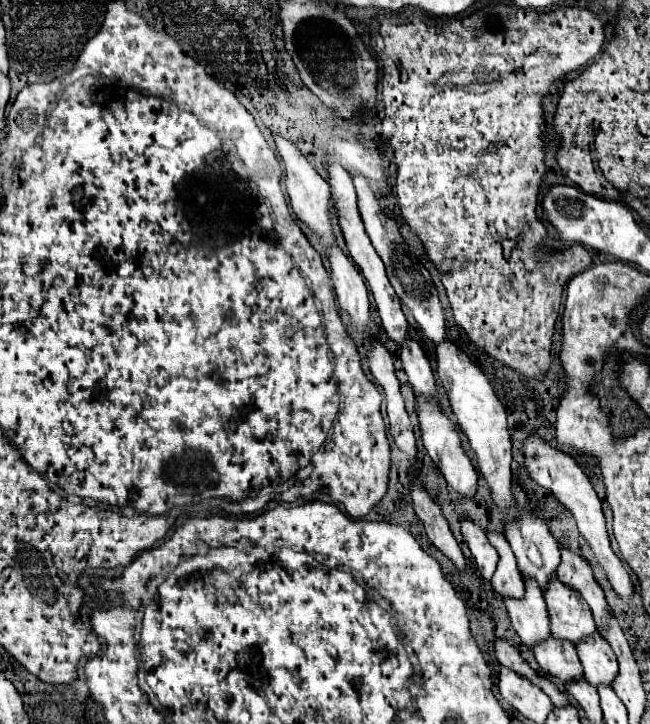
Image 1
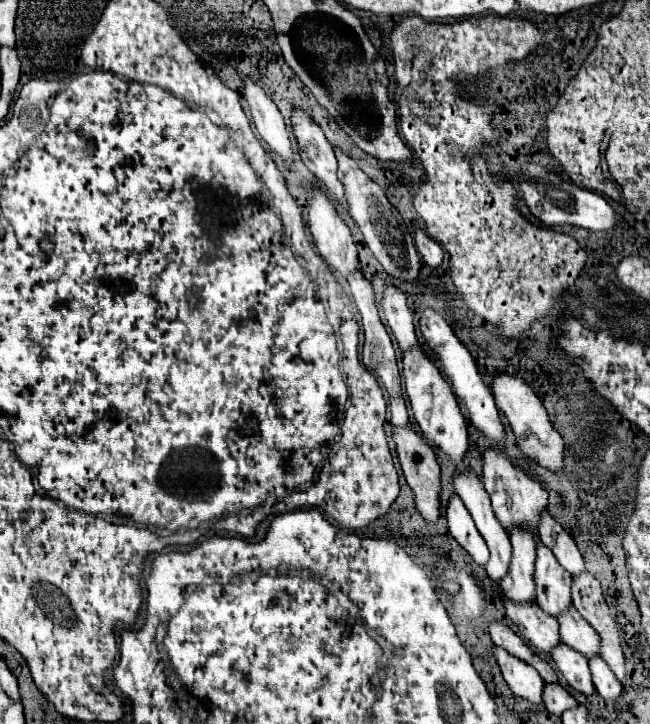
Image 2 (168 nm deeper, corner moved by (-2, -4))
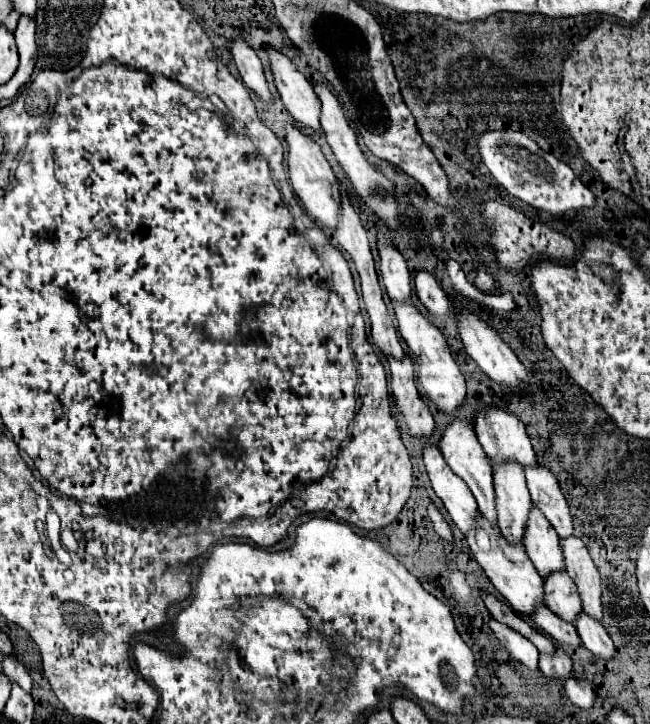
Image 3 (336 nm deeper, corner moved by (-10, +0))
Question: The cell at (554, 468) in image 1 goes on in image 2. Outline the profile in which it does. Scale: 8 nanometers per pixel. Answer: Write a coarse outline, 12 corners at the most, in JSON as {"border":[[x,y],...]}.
{"border":[[491,377],[521,451],[561,473],[563,439],[523,379]]}

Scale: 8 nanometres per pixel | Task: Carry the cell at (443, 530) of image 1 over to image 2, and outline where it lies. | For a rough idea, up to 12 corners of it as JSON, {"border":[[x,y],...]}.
{"border":[[411,423],[393,427],[397,457],[419,513],[437,523],[435,449]]}

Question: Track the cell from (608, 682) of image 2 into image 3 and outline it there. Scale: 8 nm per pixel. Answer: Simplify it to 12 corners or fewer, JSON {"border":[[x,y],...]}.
{"border":[[587,615],[575,625],[583,647],[607,661],[615,655],[603,625]]}

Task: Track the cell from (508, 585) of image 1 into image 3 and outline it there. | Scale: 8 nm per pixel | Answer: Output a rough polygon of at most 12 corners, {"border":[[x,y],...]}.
{"border":[[455,419],[441,453],[499,531],[493,471],[473,427]]}

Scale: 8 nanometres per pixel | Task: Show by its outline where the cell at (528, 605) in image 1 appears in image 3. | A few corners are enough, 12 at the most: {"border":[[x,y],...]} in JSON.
{"border":[[519,465],[493,475],[499,529],[523,545],[533,507]]}

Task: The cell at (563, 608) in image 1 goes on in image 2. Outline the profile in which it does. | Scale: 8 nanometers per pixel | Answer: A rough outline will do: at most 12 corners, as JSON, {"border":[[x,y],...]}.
{"border":[[541,541],[535,599],[553,617],[571,605],[571,575]]}

